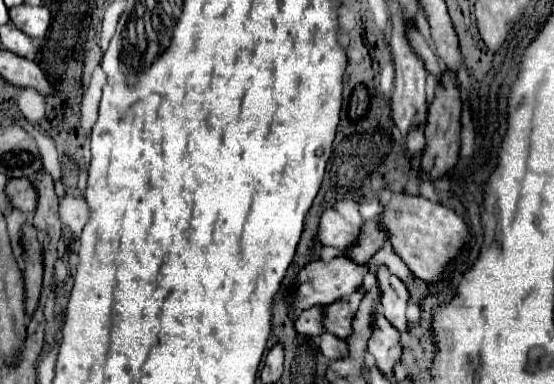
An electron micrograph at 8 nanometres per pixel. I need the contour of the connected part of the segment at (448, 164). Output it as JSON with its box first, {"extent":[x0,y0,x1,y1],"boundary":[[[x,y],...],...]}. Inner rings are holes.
{"extent":[422,70,462,180],"boundary":[[[444,70],[440,82],[436,84],[434,90],[434,100],[428,106],[428,118],[426,118],[426,152],[422,156],[422,166],[424,172],[432,178],[438,180],[442,178],[458,160],[458,146],[460,146],[460,112],[462,112],[462,96],[460,96],[460,86],[458,78],[454,72]]]}

